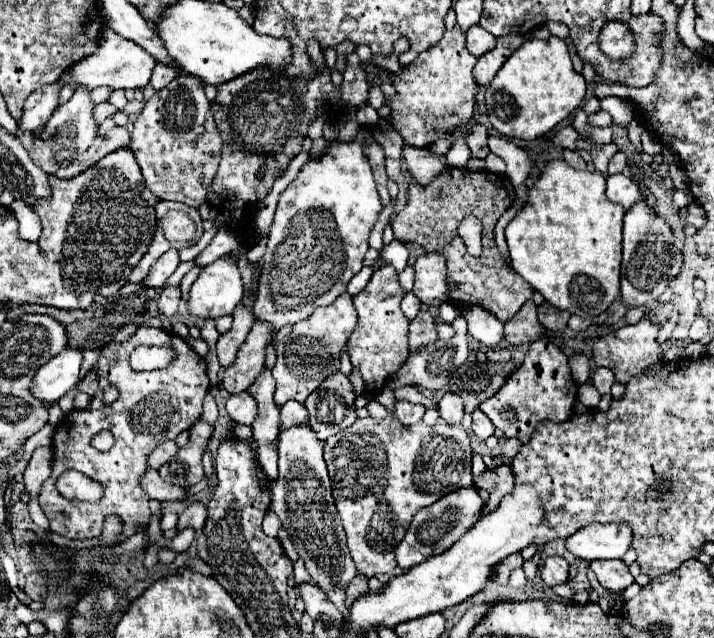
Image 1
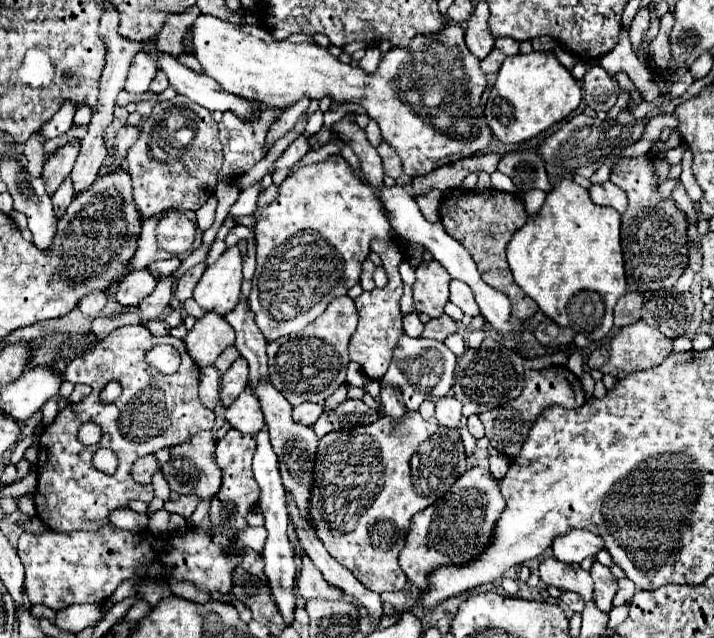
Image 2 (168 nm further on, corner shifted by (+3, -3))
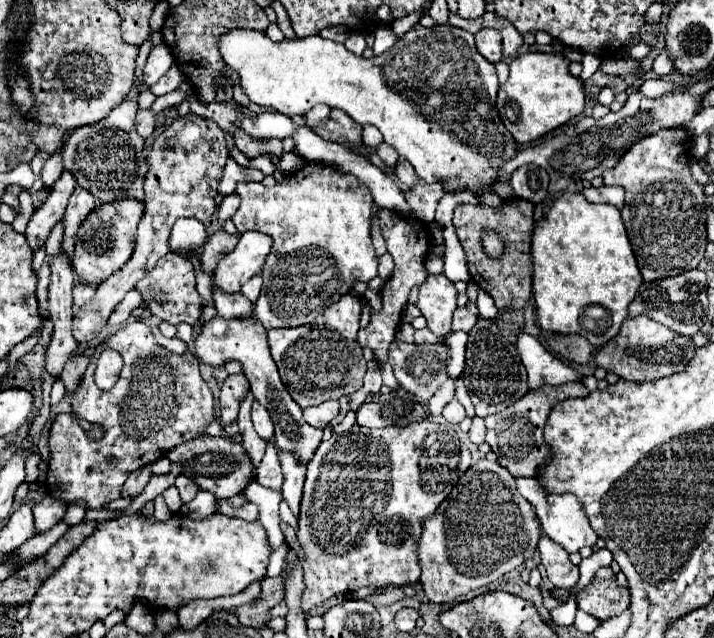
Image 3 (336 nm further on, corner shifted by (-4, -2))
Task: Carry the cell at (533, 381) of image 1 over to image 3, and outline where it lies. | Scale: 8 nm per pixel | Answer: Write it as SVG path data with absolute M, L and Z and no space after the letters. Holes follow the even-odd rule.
M567 382L561 386L543 384L541 388L527 392L521 400L517 400L503 412L487 416L485 442L499 456L499 464L507 468L513 476L535 476L535 472L545 464L545 460L549 460L549 448L543 442L543 426L547 422L551 408L565 398L583 398L587 394L589 390L581 382Z

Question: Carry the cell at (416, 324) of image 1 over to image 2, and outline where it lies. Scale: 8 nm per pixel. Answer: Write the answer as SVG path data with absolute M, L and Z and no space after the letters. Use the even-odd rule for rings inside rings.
M442 315L440 319L430 319L426 323L426 329L422 333L422 337L430 337L430 339L436 339L436 341L444 341L448 335L456 333L460 327L454 319L450 319L448 315Z

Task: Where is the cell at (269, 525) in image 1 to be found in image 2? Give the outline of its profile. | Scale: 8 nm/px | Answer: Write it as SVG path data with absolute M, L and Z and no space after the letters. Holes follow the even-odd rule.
M102 525L98 533L86 533L86 531L74 531L74 533L42 533L42 535L32 535L32 533L22 533L17 545L17 554L22 559L25 569L25 591L32 605L46 605L52 611L66 609L76 603L98 603L102 605L110 595L118 589L118 585L126 579L132 579L134 575L144 577L144 567L146 575L150 577L172 577L174 581L190 581L194 583L200 591L206 593L230 593L232 589L232 577L230 573L241 565L239 553L242 549L254 549L262 551L264 541L266 541L266 529L260 527L246 527L235 535L235 545L222 549L220 545L214 545L212 541L212 529L202 529L202 527L190 527L182 537L176 535L166 535L166 537L156 537L150 531L124 531L110 525Z

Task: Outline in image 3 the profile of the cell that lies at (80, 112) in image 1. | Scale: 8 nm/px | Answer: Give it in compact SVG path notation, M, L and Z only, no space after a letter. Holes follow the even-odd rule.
M63 170L61 176L57 178L57 182L53 184L47 202L41 206L41 210L35 210L35 214L31 216L27 230L25 230L25 236L27 236L27 242L33 250L37 250L39 246L45 244L51 228L63 218L67 200L71 196L75 184L77 182L75 182L73 172Z

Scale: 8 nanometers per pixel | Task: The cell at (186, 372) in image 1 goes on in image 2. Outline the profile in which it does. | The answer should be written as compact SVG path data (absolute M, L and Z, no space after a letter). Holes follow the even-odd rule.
M124 325L118 327L116 331L112 331L104 341L96 343L94 349L90 349L88 353L76 357L64 371L64 379L72 381L72 383L86 383L92 387L92 393L88 397L84 397L80 403L74 405L66 405L54 419L54 423L50 423L48 427L44 427L42 435L40 435L40 447L38 447L38 487L34 491L34 503L36 503L36 515L54 531L62 531L62 533L70 533L70 531L96 531L102 525L108 523L108 513L112 509L120 509L120 507L128 507L128 501L132 499L140 499L144 503L150 503L154 497L154 489L152 485L138 485L132 477L130 477L130 467L132 463L142 457L142 455L150 455L156 453L164 447L174 447L180 443L186 443L190 437L194 437L198 431L204 429L214 429L214 411L204 407L200 403L198 397L198 377L200 377L200 369L198 365L192 361L192 357L186 351L184 341L176 339L176 337L154 337L148 327L144 325ZM156 345L172 345L182 361L176 373L172 375L164 375L158 369L150 367L144 361L146 351L150 351ZM108 381L118 381L122 385L122 395L114 401L104 405L100 401L100 391L104 389L104 385ZM80 423L98 423L102 429L102 441L98 445L82 445L76 439L78 427ZM106 447L112 449L118 455L118 469L114 475L106 475L102 471L98 471L92 465L92 455L96 453L96 449Z

